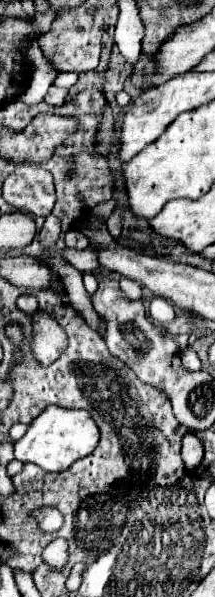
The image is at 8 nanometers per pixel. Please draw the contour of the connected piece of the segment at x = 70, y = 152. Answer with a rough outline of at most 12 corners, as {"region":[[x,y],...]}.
{"region":[[95,86],[49,112],[79,128],[43,164],[63,234],[111,200],[113,174],[97,154],[107,100]]}

